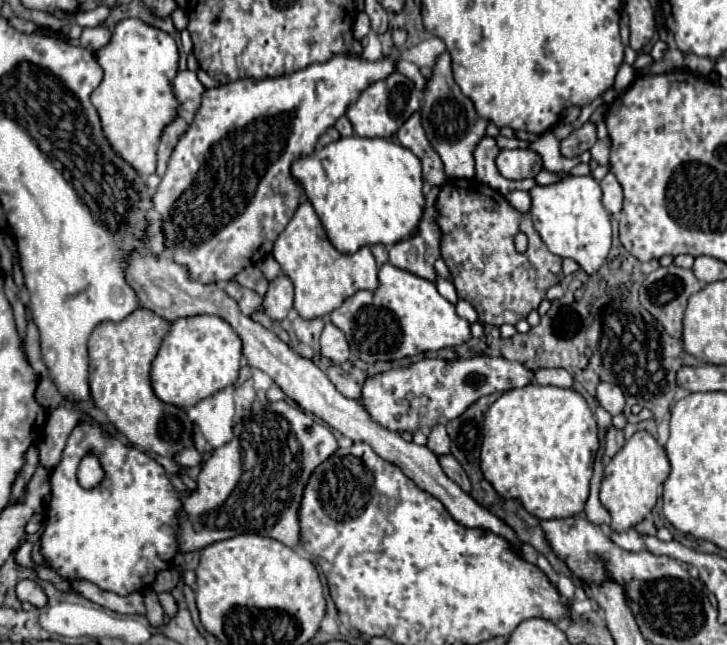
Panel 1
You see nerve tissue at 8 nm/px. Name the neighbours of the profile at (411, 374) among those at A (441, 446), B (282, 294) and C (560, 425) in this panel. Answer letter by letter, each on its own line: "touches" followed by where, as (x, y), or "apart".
A: touches (435, 424)
B: apart
C: touches (519, 387)

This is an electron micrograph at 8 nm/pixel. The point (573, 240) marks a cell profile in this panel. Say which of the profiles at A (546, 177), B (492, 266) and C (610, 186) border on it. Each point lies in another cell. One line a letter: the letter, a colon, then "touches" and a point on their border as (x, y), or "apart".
A: touches (553, 183)
B: touches (543, 240)
C: touches (602, 202)

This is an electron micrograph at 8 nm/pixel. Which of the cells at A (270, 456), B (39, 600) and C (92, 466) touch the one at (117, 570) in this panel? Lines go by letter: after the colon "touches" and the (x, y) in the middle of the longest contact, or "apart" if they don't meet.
A: touches (176, 523)
B: apart
C: touches (101, 466)

